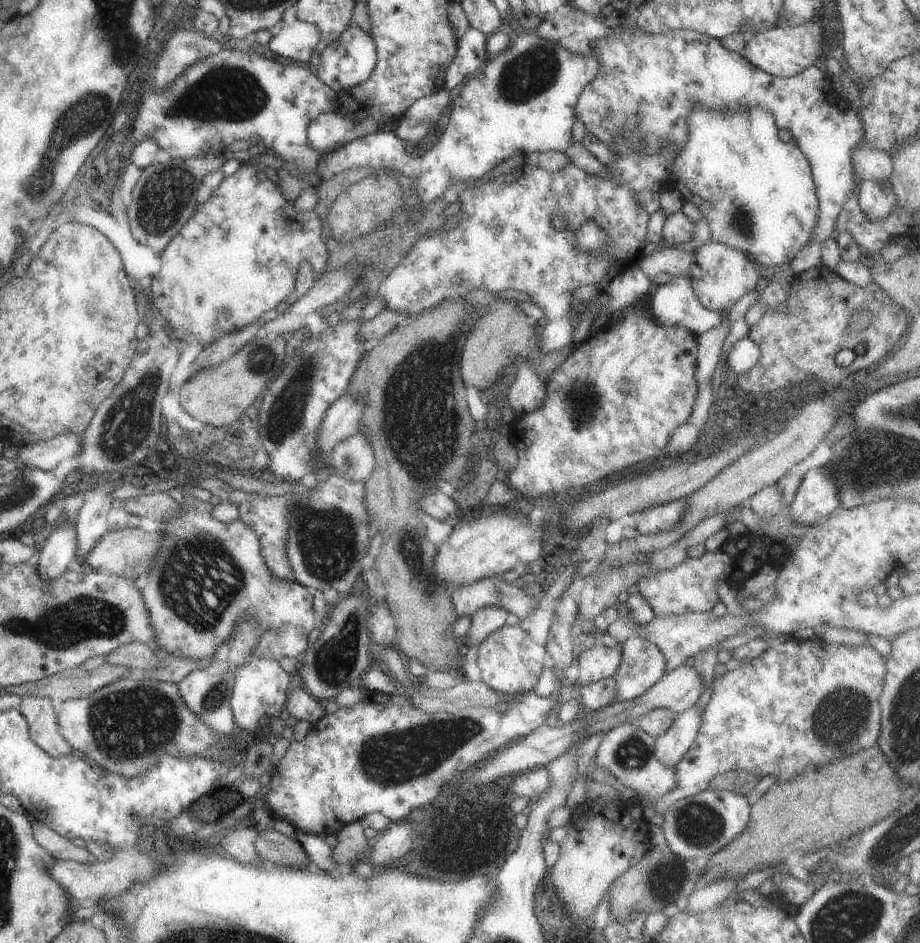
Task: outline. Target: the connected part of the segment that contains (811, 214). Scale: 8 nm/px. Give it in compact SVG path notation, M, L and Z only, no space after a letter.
M692 105L686 118L686 127L686 143L677 152L670 168L674 179L673 188L691 193L691 202L697 205L701 219L709 226L708 241L737 249L750 261L757 263L760 270L788 264L812 237L817 216L815 183L805 156L793 144L783 144L777 138L777 128L771 115L759 107L747 106L743 111L722 113Z

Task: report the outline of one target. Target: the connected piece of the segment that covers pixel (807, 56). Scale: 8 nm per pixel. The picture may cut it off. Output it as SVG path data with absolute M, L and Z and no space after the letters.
M811 21L797 26L791 24L784 27L771 26L759 33L748 35L747 42L739 54L746 62L766 73L779 78L790 77L815 64L818 57L821 58L829 51L827 36L822 33L819 24Z

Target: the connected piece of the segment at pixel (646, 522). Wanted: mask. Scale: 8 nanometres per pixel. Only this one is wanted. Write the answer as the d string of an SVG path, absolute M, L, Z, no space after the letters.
M686 497L678 498L660 505L650 506L645 510L635 512L629 516L635 516L635 530L639 535L655 534L661 531L672 529L679 521L680 516L684 513Z

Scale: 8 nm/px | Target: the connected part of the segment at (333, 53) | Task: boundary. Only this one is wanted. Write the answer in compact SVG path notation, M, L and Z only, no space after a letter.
M347 25L332 42L319 53L319 64L315 76L334 91L341 93L367 80L376 63L376 50L369 34L358 26Z

